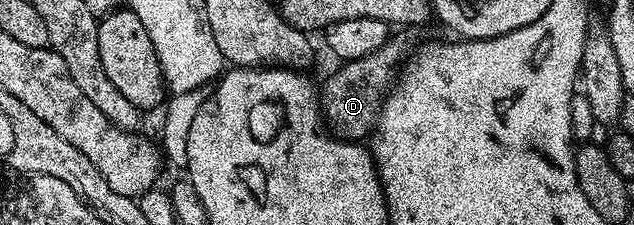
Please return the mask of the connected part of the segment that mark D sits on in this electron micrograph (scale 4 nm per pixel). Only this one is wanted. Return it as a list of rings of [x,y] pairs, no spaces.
[[[410,28],[391,33],[388,41],[376,48],[376,52],[360,60],[342,62],[335,74],[328,75],[320,82],[320,113],[325,125],[337,137],[347,140],[366,140],[371,137],[372,131],[378,125],[378,111],[382,108],[383,98],[390,93],[399,77],[400,67],[419,45],[420,39],[414,34],[417,33]]]

